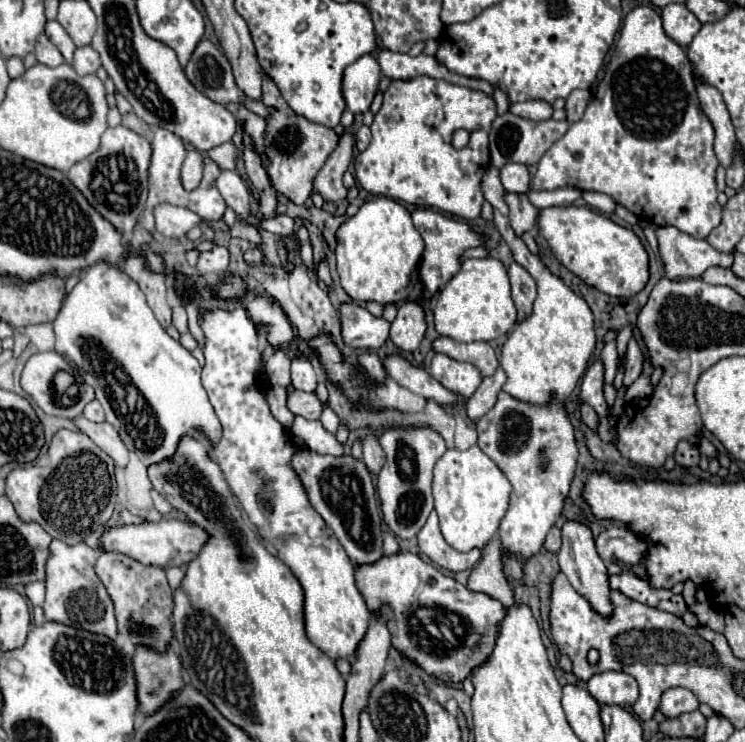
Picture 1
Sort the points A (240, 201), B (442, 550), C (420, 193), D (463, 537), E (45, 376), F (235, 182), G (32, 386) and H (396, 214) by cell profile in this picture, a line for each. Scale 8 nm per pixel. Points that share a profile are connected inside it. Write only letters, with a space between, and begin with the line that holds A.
A F
B
C
D
E G
H

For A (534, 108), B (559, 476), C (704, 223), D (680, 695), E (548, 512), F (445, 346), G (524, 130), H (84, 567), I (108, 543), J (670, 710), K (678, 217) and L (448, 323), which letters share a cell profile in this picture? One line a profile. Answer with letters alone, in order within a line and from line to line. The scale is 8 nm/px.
A
B E
C K
D J
F
G
H
I
L

